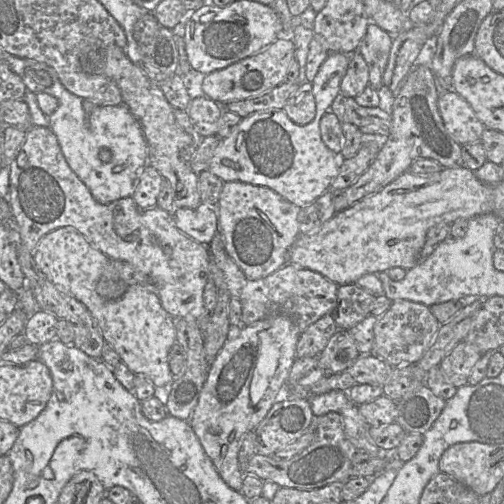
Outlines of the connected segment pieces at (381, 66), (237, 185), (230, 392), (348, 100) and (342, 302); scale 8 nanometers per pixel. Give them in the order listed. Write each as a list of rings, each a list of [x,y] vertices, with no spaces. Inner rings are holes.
[[[370,22],[365,36],[360,42],[358,52],[362,55],[369,70],[369,86],[379,89],[383,85],[385,71],[393,36]]]
[[[241,181],[224,182],[217,203],[218,232],[223,237],[227,255],[249,280],[262,279],[289,263],[289,250],[299,236],[300,208],[268,187]]]
[[[271,316],[243,326],[236,338],[225,341],[208,369],[189,423],[220,477],[235,491],[241,491],[244,476],[238,463],[240,440],[246,432],[255,430],[275,402],[289,398],[286,382],[296,359],[296,345],[300,334],[298,327],[286,316]]]
[[[339,93],[332,102],[330,110],[340,123],[351,123],[363,134],[388,136],[391,131],[391,114],[380,107],[365,107],[356,103],[352,97]]]
[[[355,283],[338,285],[337,301],[331,312],[338,330],[349,330],[369,315],[375,296]]]

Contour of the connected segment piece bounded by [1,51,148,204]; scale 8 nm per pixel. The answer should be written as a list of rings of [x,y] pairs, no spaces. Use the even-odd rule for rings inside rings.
[[[3,52],[3,58],[5,60],[11,69],[21,77],[22,81],[27,87],[28,91],[33,92],[34,94],[38,93],[47,93],[52,96],[54,96],[58,102],[58,108],[55,110],[53,114],[51,114],[49,117],[49,128],[53,131],[53,133],[56,135],[58,142],[60,144],[61,150],[63,152],[63,155],[66,159],[66,162],[68,163],[69,167],[73,170],[73,172],[79,177],[79,179],[86,185],[86,187],[89,189],[91,192],[92,196],[94,199],[101,203],[101,204],[109,204],[113,201],[116,201],[120,198],[125,198],[125,197],[132,197],[138,184],[140,181],[140,177],[142,175],[142,172],[144,171],[145,167],[148,165],[148,144],[146,142],[145,136],[143,134],[142,128],[139,124],[139,122],[136,120],[136,118],[131,114],[130,110],[125,106],[125,105],[117,105],[117,106],[98,106],[96,109],[92,111],[92,113],[86,117],[84,108],[83,108],[83,98],[78,97],[71,92],[69,92],[61,83],[59,80],[57,72],[50,66],[38,62],[33,59],[22,59],[19,57],[16,57],[14,55],[11,55],[10,53]]]

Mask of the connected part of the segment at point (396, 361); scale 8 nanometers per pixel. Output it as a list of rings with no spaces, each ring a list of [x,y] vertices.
[[[409,300],[393,301],[374,325],[374,344],[369,355],[392,367],[418,363],[434,341],[440,325],[428,306]]]

